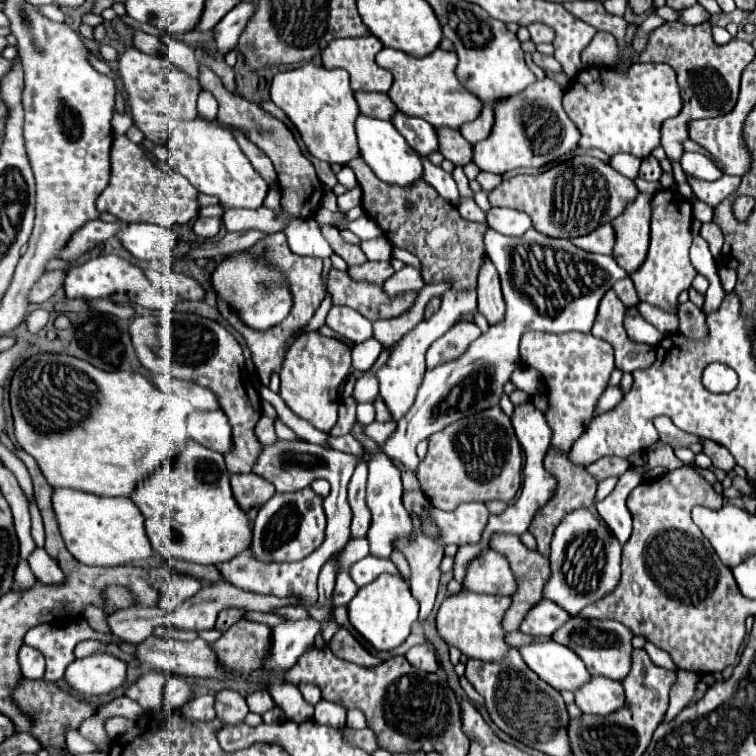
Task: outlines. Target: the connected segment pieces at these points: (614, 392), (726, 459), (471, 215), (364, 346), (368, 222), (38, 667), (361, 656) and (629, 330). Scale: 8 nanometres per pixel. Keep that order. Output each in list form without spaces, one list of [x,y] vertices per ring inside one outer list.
[[[621,385],[609,387],[609,389],[601,395],[601,409],[597,409],[597,411],[599,411],[597,415],[601,415],[601,413],[613,409],[621,399],[623,399],[623,389],[621,389]]]
[[[701,439],[701,443],[703,443],[703,453],[711,457],[711,461],[713,461],[715,467],[719,467],[723,471],[731,471],[735,467],[733,455],[727,449],[723,449],[723,445],[717,445],[717,443],[705,441],[705,439]]]
[[[461,199],[461,203],[459,203],[459,213],[461,213],[465,219],[477,221],[477,223],[487,223],[487,221],[485,221],[485,213],[477,207],[477,203],[475,203],[473,199]]]
[[[369,337],[363,343],[357,343],[353,347],[353,369],[359,369],[359,371],[371,369],[377,357],[381,355],[381,351],[383,351],[383,345],[375,337]]]
[[[361,215],[355,221],[345,221],[345,223],[341,223],[341,227],[353,231],[361,241],[365,241],[365,239],[377,239],[377,237],[383,235],[381,227],[373,219],[369,219],[367,215]]]
[[[21,645],[19,653],[17,653],[19,665],[21,665],[21,673],[27,679],[41,679],[45,673],[45,655],[29,645]]]
[[[339,629],[337,637],[333,637],[329,647],[333,647],[333,653],[337,657],[351,661],[355,665],[361,665],[361,667],[373,667],[373,665],[381,663],[377,657],[373,657],[369,651],[365,651],[361,647],[361,643],[347,629]]]
[[[627,307],[627,311],[625,311],[624,328],[628,337],[632,341],[639,343],[657,341],[657,333],[660,333],[639,315],[637,307]]]

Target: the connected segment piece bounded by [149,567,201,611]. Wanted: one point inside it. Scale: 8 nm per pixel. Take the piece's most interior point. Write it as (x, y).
(174, 588)

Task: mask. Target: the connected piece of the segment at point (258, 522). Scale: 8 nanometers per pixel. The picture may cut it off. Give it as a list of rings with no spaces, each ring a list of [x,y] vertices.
[[[311,487],[291,493],[275,493],[259,509],[253,521],[255,535],[251,543],[251,553],[257,561],[265,561],[265,563],[301,561],[325,541],[325,525],[327,525],[327,517],[323,511],[323,497],[317,495]]]

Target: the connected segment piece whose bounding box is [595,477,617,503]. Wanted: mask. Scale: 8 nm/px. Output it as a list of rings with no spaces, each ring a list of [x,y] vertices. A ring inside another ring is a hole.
[[[609,477],[609,479],[605,479],[605,481],[601,481],[599,483],[599,487],[597,487],[597,495],[595,495],[595,503],[597,501],[601,501],[601,499],[605,499],[611,491],[613,491],[613,487],[615,487],[615,483],[617,483],[617,477]]]

